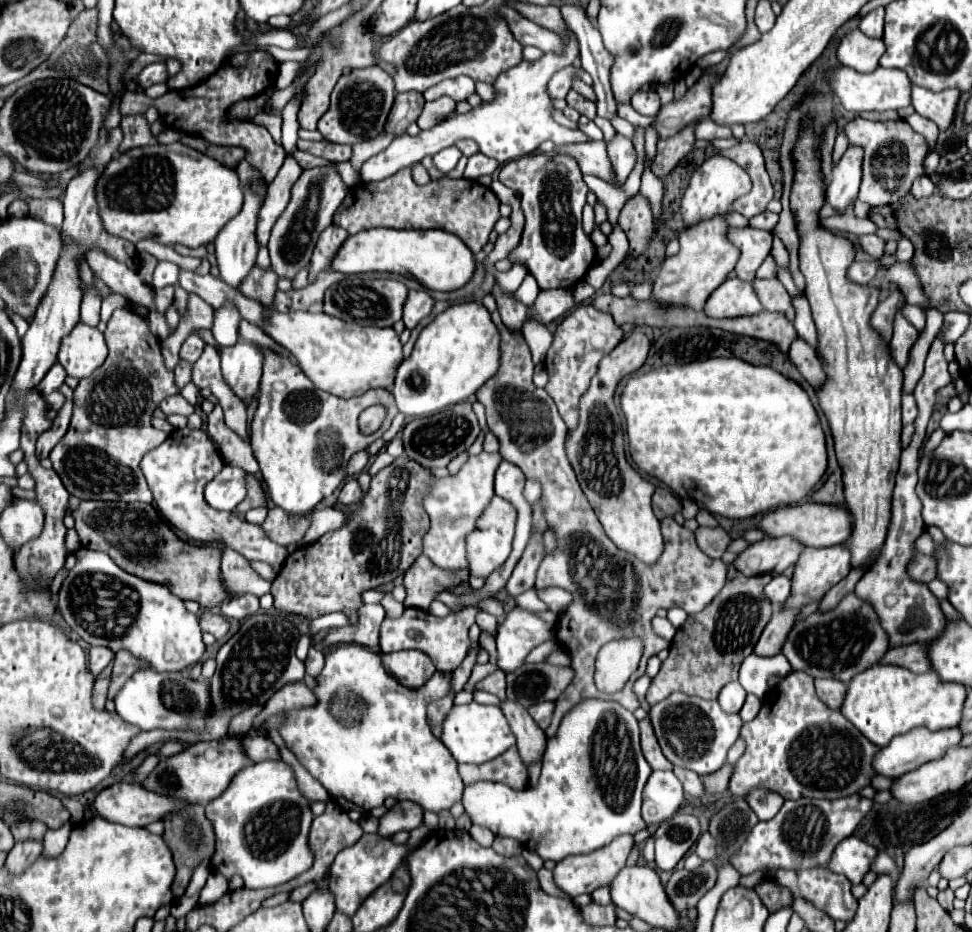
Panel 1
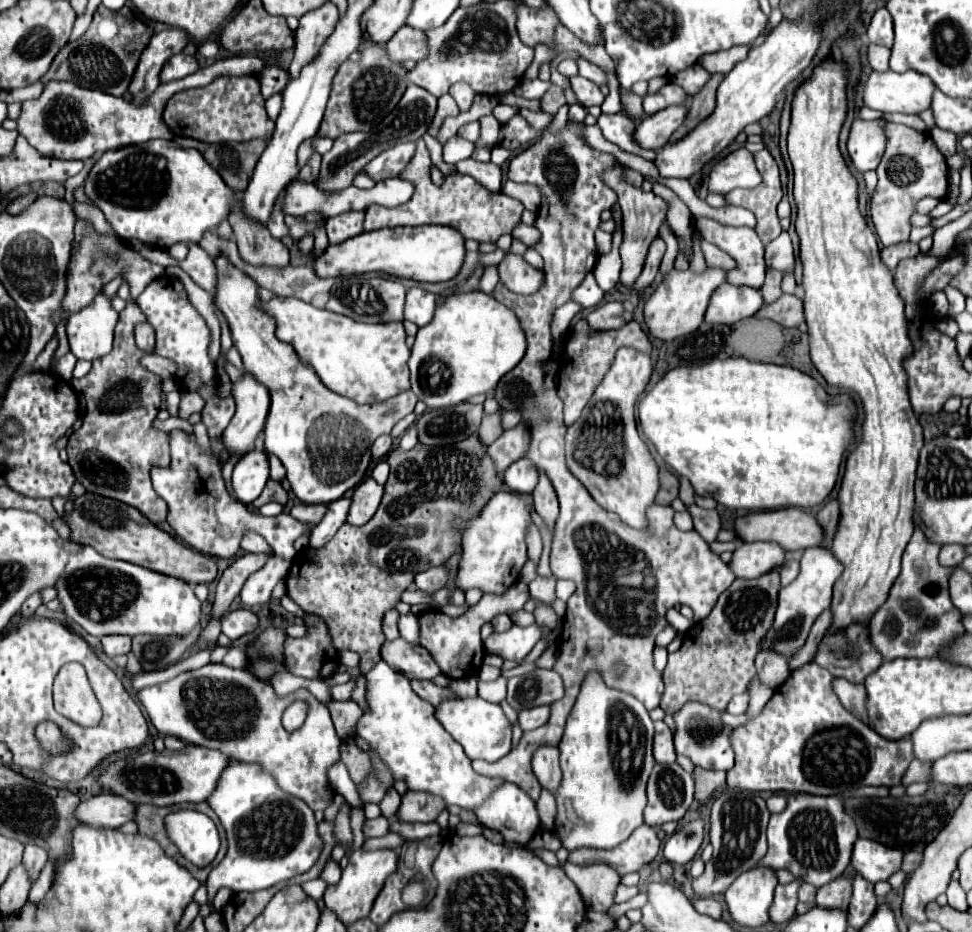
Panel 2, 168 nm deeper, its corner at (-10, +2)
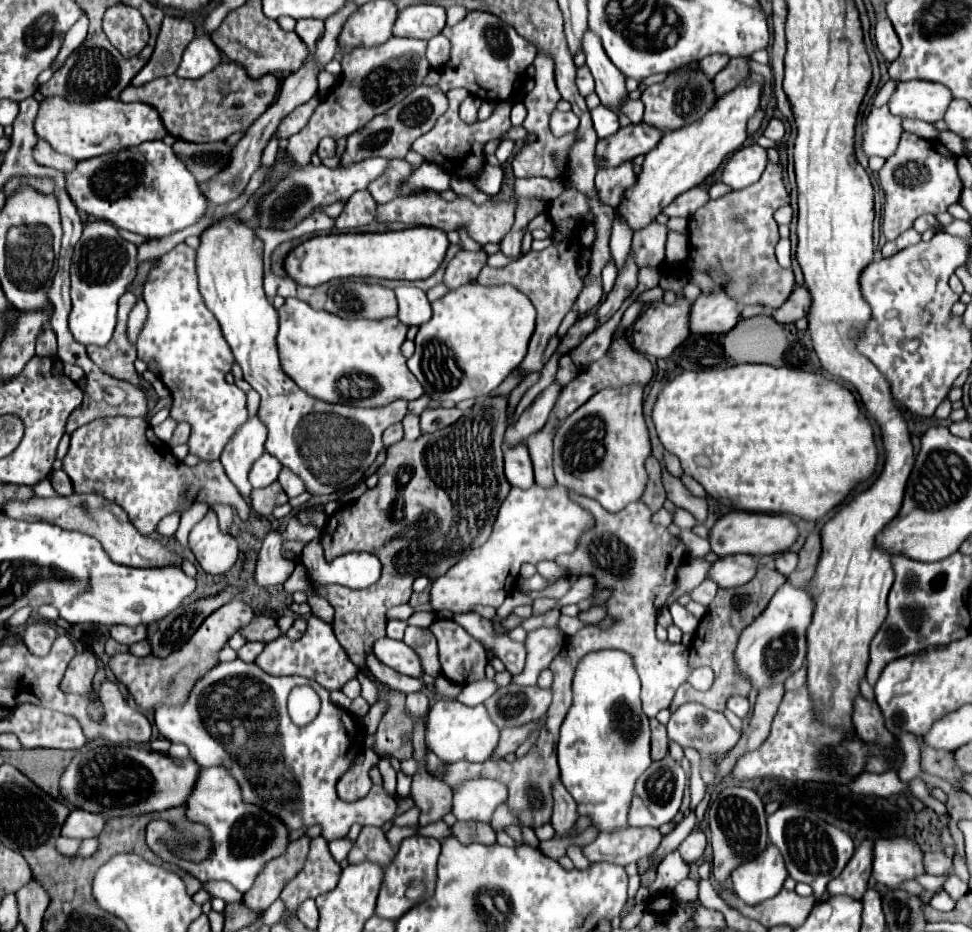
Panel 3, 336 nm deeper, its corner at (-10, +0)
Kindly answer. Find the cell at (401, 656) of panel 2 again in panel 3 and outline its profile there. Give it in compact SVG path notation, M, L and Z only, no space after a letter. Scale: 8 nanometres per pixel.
M383 638L383 640L379 640L379 644L375 644L375 656L385 666L397 670L399 674L407 674L407 676L413 676L413 678L423 676L421 658L405 642Z

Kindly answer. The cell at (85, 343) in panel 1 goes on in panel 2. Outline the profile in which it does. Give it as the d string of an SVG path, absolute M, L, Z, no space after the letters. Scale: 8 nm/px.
M103 290L95 296L95 302L79 314L71 314L67 322L67 336L71 352L81 360L95 360L107 356L113 344L113 328L117 324L117 312L111 298Z

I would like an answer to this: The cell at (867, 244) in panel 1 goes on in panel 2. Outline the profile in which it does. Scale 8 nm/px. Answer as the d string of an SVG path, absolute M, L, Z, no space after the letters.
M887 124L887 150L881 164L877 166L877 174L879 182L871 198L871 220L883 246L909 240L911 214L915 212L915 204L921 198L933 196L943 200L949 194L945 156L937 150L929 134L917 132L903 124Z

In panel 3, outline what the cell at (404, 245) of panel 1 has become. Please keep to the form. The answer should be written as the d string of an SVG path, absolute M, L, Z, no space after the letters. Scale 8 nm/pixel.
M415 226L383 234L329 234L317 236L285 258L285 270L303 286L319 286L333 278L371 276L389 280L425 280L437 272L449 248L447 234L429 226Z

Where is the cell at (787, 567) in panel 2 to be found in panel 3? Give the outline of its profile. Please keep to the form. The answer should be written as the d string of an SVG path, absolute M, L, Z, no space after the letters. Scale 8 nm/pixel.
M785 552L785 554L781 554L781 556L775 560L775 566L777 566L777 570L779 570L785 578L789 578L789 576L795 572L797 562L799 562L799 558L797 558L795 552Z

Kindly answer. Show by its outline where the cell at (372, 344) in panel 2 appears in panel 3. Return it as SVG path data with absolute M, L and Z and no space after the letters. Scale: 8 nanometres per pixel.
M287 298L285 304L279 308L279 358L281 366L287 376L307 394L325 400L337 402L347 406L361 406L361 408L375 408L385 406L397 398L417 400L423 396L421 384L407 368L407 358L401 354L401 344L405 342L407 326L399 322L399 318L391 320L343 320L335 314L325 310L317 312L309 304L297 298Z

